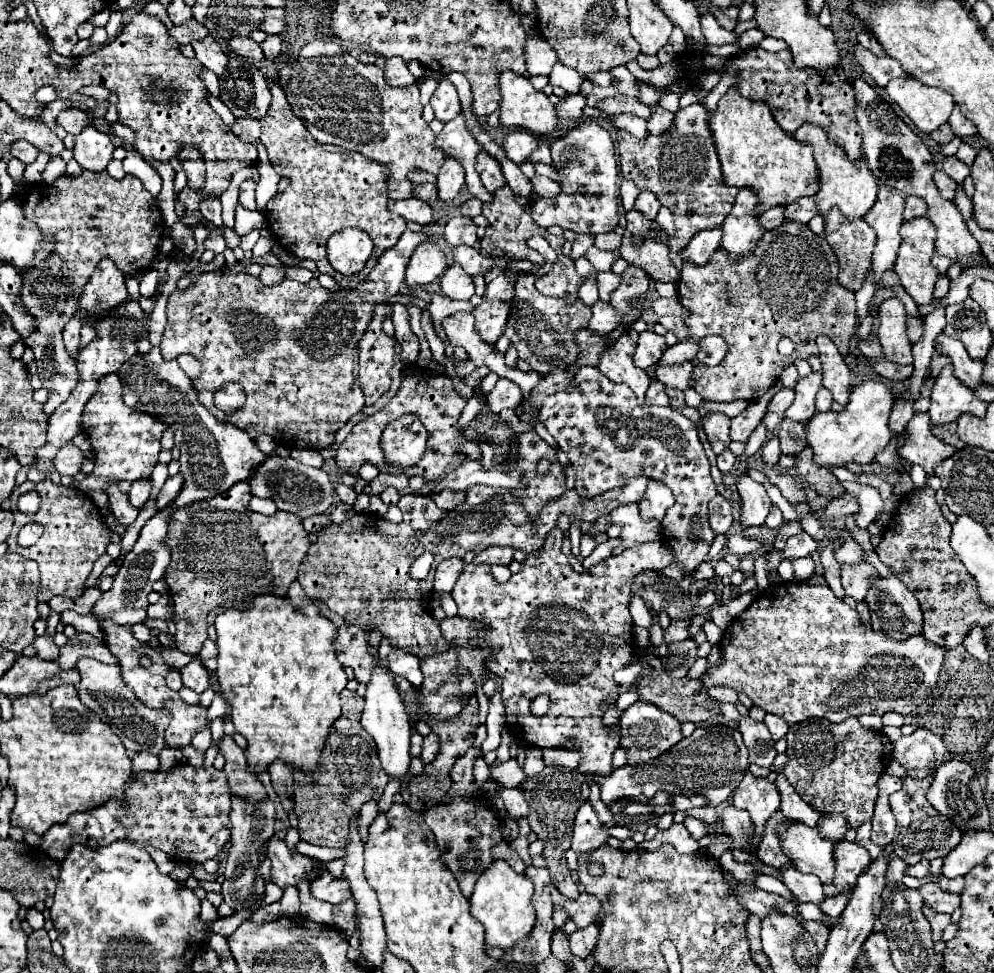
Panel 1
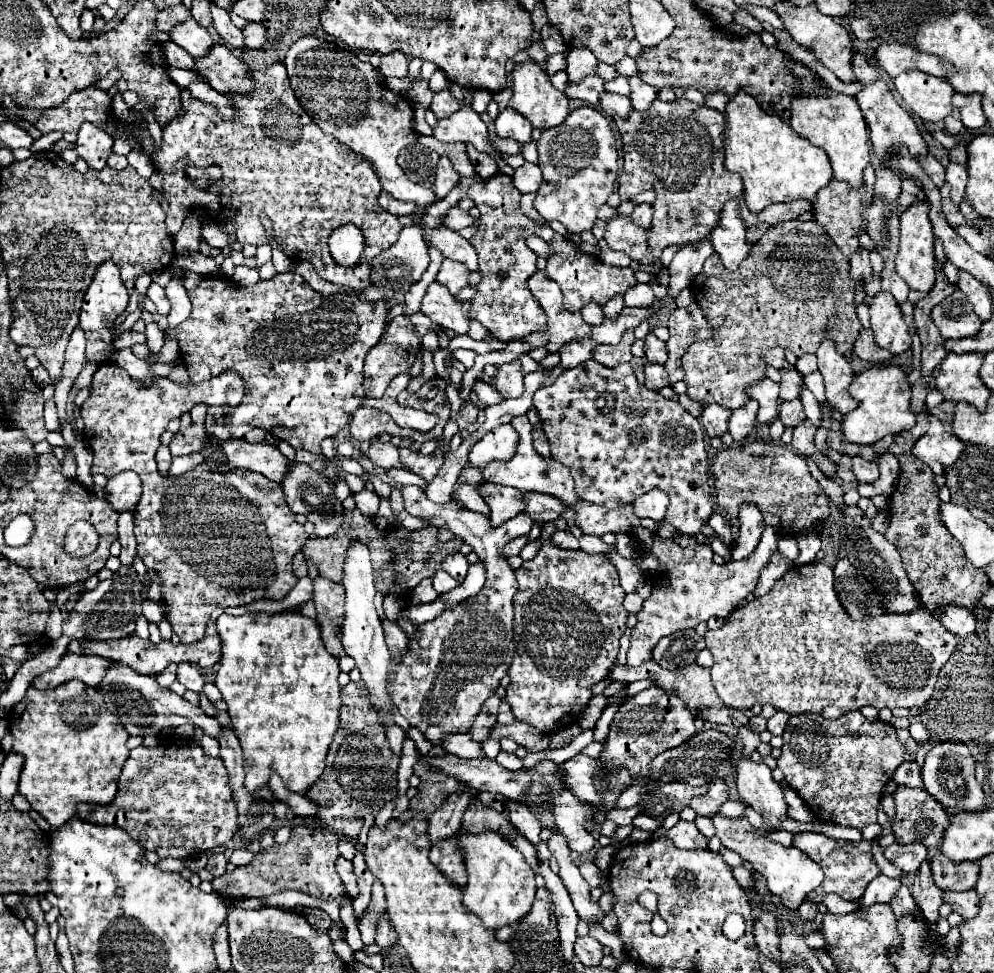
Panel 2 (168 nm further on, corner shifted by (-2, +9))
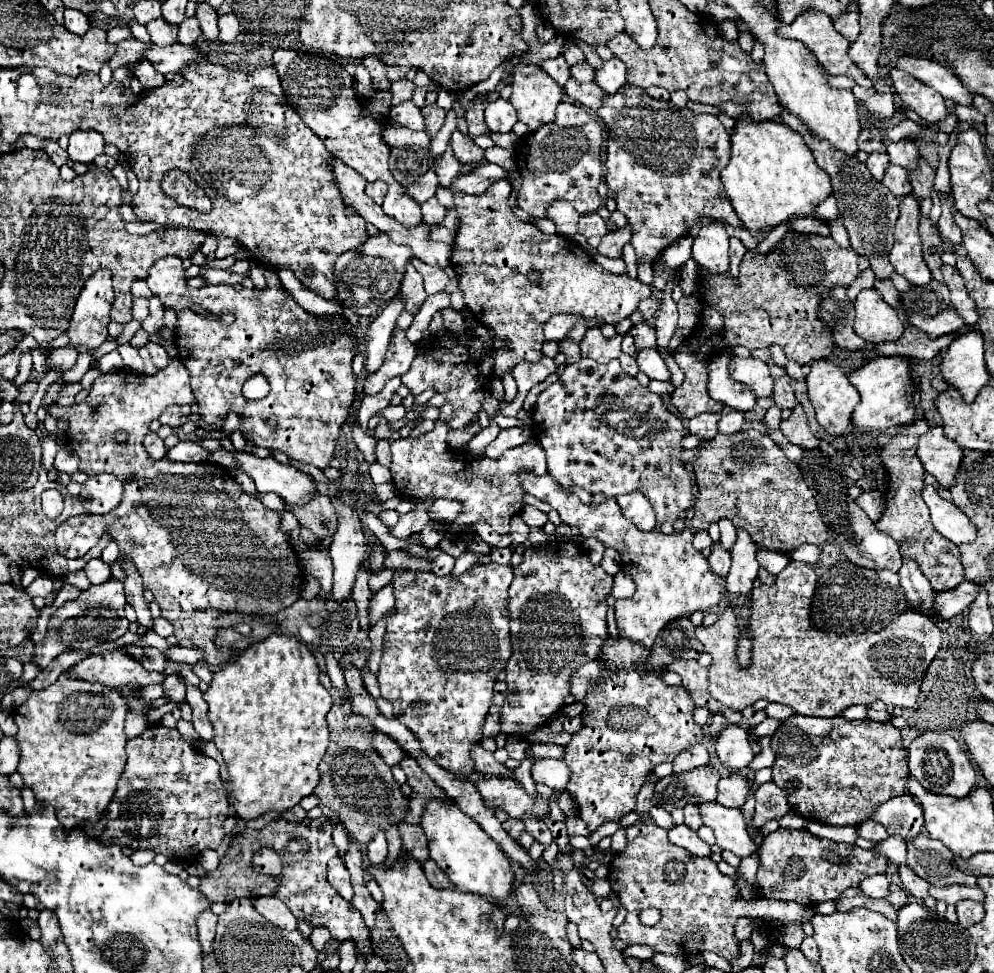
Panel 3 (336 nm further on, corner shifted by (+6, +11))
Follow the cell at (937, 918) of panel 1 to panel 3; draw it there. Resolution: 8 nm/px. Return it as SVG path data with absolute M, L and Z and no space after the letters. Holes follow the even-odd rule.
M899 865L899 879L903 883L903 889L907 893L911 893L915 899L925 899L929 893L929 883L925 883L925 879L917 877L907 865Z

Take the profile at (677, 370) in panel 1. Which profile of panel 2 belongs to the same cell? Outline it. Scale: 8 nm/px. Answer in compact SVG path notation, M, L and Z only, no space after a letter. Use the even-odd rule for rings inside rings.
M653 333L647 335L645 343L647 343L647 351L645 351L647 361L657 363L657 365L665 365L667 363L667 347L665 347L665 343L659 341Z

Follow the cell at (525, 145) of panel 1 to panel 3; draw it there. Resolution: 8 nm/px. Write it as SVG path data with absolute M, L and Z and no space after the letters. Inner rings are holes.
M499 97L497 101L487 105L485 123L491 133L509 133L511 127L517 123L517 113L509 101Z

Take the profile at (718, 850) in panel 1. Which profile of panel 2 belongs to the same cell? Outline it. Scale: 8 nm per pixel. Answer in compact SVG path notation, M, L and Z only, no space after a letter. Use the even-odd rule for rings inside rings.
M713 815L713 825L717 831L715 835L721 839L723 847L737 851L743 859L751 861L753 869L767 879L769 891L779 895L787 907L797 909L807 899L807 895L821 885L823 873L815 861L809 861L809 857L805 857L805 853L801 853L797 847L783 847L783 845L771 843L767 837L755 839L753 827L749 825L749 821L745 817L729 819L723 815Z

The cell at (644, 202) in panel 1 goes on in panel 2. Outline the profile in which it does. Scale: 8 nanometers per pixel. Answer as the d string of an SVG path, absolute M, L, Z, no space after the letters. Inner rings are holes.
M641 203L641 205L637 205L631 217L633 217L633 221L635 221L637 225L649 227L651 221L653 221L653 205L649 205L649 203Z

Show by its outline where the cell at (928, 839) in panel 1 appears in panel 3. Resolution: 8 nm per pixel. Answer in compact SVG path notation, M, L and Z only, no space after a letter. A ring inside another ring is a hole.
M909 793L879 805L871 819L881 823L889 835L899 835L905 841L915 839L923 829L923 809Z

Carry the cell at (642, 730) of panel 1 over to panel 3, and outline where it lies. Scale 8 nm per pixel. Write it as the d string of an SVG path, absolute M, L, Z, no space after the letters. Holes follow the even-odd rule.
M607 637L601 659L607 659L607 669L599 679L591 683L589 695L583 699L583 727L571 737L565 747L565 763L571 769L567 791L577 803L579 817L587 823L589 831L595 831L607 821L617 821L635 809L635 797L645 783L645 777L663 761L673 761L681 751L703 741L703 729L693 721L695 703L685 687L669 687L661 675L665 669L647 667L651 651L645 651L641 643L629 643L629 639Z

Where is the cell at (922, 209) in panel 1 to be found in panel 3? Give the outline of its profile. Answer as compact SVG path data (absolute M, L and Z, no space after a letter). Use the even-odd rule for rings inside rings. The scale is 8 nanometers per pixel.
M889 165L883 177L883 185L895 195L895 197L905 197L911 193L911 185L907 179L907 171L897 167L897 165Z

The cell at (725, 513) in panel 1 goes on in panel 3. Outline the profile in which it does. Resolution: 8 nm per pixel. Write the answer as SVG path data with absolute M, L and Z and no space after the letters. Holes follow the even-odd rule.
M715 543L715 551L711 553L711 557L709 557L707 561L709 561L709 569L711 569L717 577L725 577L725 575L729 573L731 555L729 555L719 543Z

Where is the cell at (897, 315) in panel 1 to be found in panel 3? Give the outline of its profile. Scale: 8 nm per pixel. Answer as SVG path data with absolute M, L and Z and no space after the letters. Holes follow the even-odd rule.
M863 289L855 301L853 329L869 343L897 341L903 333L903 321L875 289Z

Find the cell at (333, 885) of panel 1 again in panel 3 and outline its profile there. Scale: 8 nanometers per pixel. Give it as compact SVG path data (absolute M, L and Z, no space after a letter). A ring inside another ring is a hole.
M335 857L335 859L329 861L327 879L329 879L329 883L337 889L337 893L339 893L343 899L351 901L351 897L353 897L353 887L351 887L351 881L349 881L349 871L347 871L347 867L343 865L343 859L341 859L341 857Z

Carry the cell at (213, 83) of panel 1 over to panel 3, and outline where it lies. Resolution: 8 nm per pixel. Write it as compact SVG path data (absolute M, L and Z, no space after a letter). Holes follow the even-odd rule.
M129 19L129 29L131 29L131 33L133 33L139 41L143 41L147 47L153 45L153 43L149 41L149 37L147 37L147 29L145 29L143 25L139 25L135 19Z

